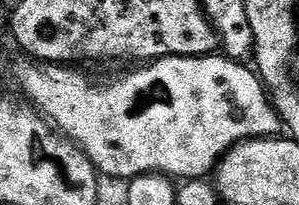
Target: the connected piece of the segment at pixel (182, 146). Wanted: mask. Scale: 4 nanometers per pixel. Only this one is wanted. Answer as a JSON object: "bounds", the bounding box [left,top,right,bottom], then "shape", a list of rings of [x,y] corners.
{"bounds":[17,54,283,182],"shape":[[[224,54],[165,56],[110,84],[96,84],[73,66],[28,63],[17,68],[17,84],[26,96],[24,99],[66,140],[72,140],[102,177],[114,176],[128,182],[137,176],[160,174],[181,182],[199,180],[208,177],[218,160],[242,140],[273,138],[283,128],[281,117],[256,71]]]}

